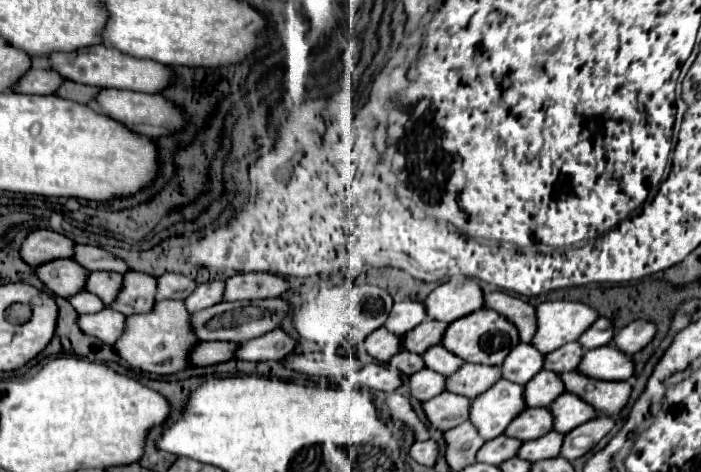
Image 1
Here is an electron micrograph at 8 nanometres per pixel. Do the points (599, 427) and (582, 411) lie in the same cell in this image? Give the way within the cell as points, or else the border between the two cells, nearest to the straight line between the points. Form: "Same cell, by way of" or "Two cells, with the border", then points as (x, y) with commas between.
Two cells, with the border (565, 435), (580, 426), (580, 424), (597, 418), (600, 414)

